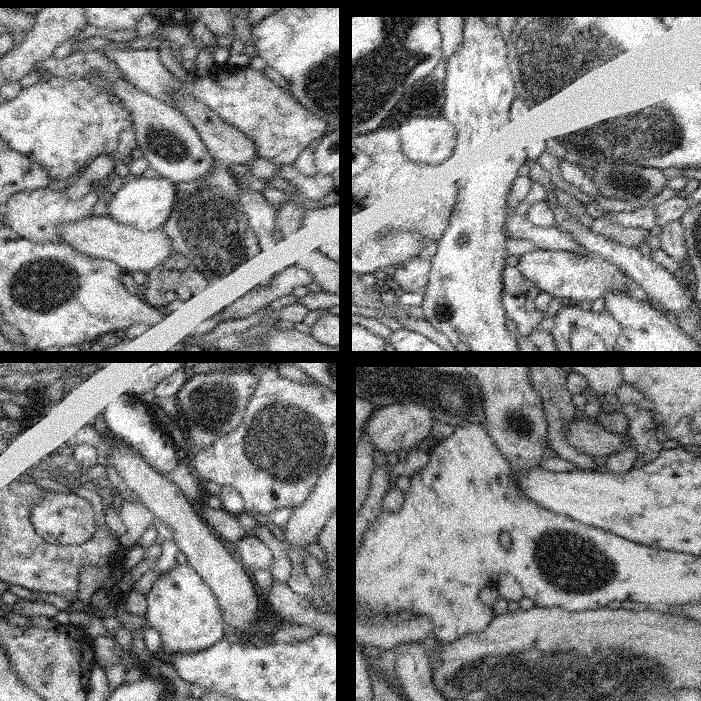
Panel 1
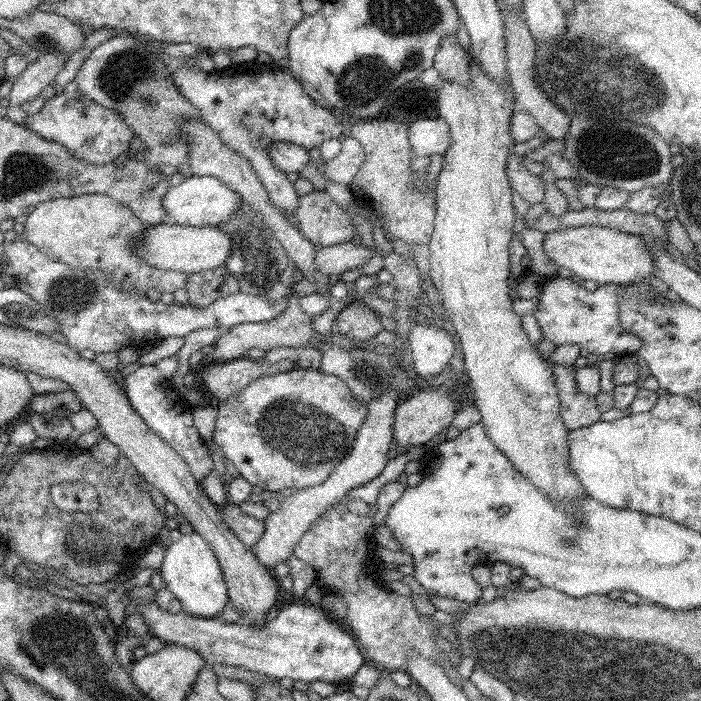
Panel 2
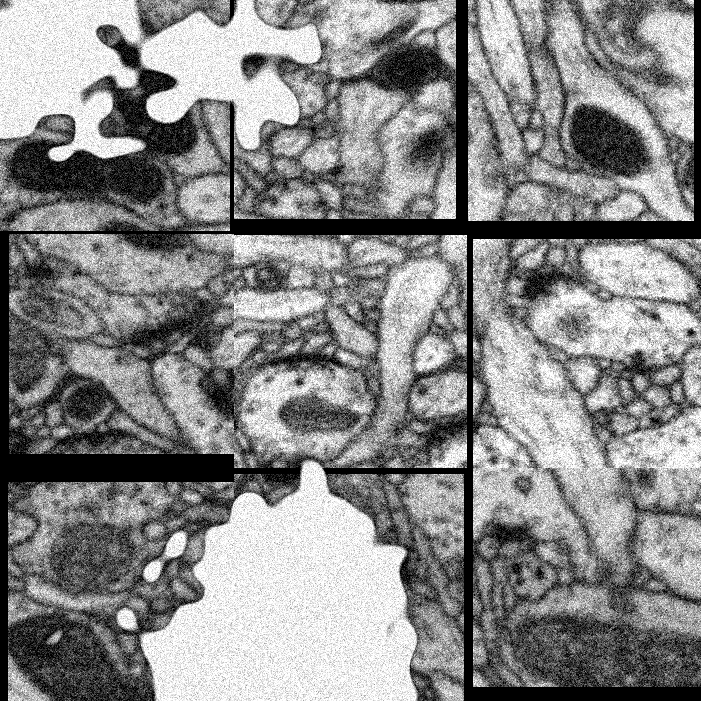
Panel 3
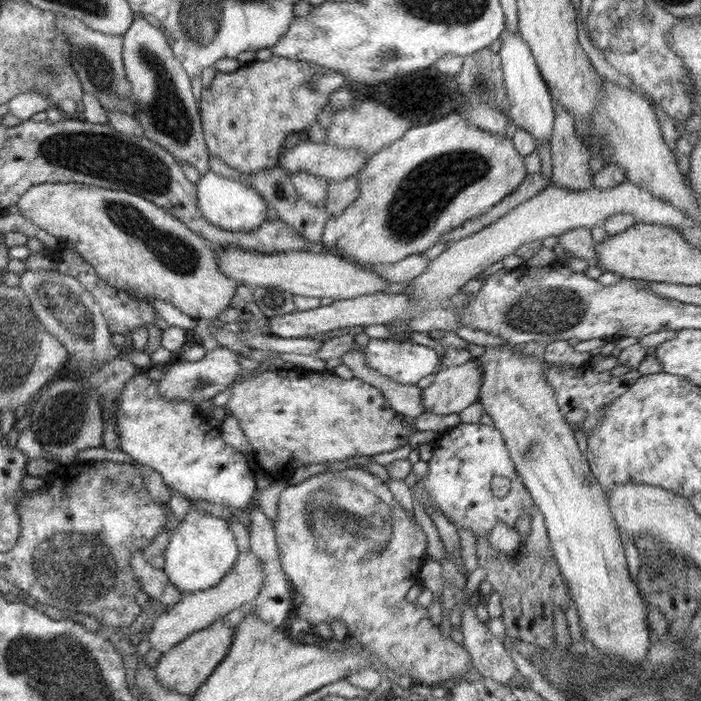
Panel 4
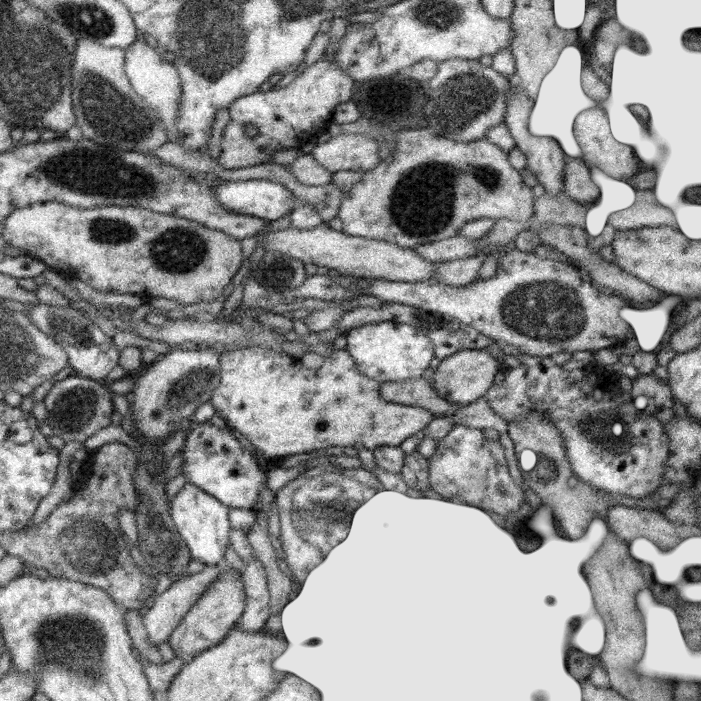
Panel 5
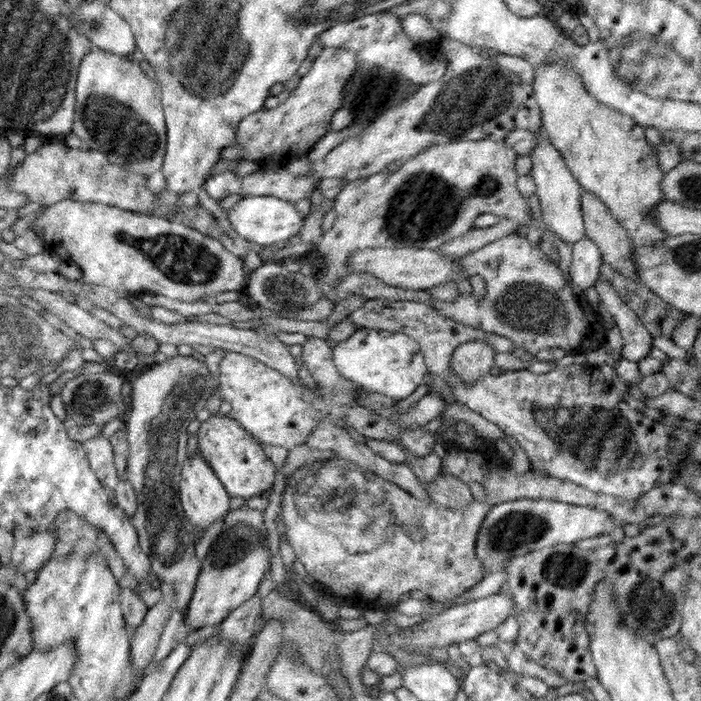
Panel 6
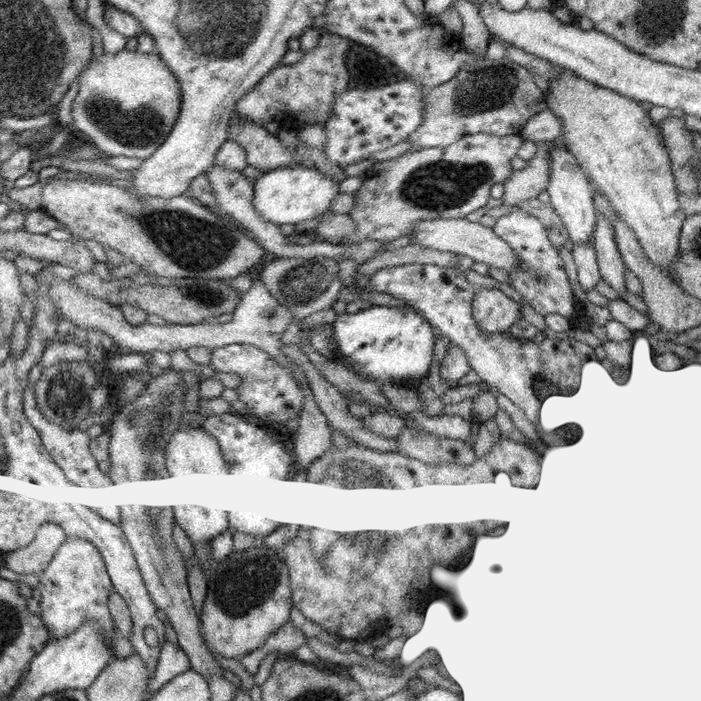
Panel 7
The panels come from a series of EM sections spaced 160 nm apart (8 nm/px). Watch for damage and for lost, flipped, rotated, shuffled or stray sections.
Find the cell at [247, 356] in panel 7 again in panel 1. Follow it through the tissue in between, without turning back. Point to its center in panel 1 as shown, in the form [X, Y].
[287, 436]

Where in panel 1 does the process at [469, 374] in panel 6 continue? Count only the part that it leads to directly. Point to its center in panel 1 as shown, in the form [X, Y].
[391, 427]

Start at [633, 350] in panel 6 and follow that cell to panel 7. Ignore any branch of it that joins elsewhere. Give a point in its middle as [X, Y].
[611, 266]

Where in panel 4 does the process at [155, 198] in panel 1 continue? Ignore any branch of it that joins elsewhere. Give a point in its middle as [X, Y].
[221, 203]

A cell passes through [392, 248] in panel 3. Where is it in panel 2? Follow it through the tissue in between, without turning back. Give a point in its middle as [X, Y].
[340, 258]

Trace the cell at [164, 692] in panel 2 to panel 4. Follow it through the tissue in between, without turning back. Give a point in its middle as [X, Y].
[183, 669]

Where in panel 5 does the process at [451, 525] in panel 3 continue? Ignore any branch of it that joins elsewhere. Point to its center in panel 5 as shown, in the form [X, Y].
[466, 465]

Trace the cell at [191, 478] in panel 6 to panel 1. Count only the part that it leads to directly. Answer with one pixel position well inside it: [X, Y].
[183, 611]

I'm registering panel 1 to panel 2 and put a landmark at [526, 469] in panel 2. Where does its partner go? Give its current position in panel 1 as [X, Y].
[527, 491]

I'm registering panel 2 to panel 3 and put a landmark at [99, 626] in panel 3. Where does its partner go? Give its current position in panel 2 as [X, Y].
[107, 617]

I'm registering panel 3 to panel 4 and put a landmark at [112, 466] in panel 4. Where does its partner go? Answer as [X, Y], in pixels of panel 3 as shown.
[139, 437]

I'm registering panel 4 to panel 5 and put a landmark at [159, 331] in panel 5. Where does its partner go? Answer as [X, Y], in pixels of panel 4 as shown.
[164, 333]

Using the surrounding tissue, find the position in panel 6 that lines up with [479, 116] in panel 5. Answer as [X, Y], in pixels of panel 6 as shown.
[486, 111]

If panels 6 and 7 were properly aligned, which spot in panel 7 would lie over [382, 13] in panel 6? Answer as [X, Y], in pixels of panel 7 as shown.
[389, 3]

